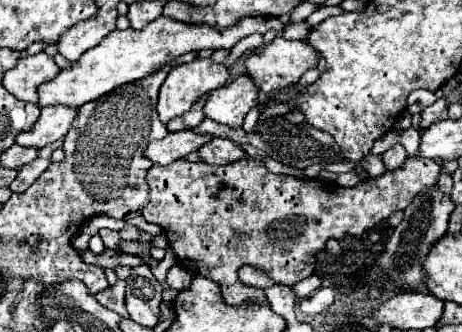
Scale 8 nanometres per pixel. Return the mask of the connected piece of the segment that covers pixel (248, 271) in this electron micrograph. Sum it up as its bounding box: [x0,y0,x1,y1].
[238,266,274,290]

